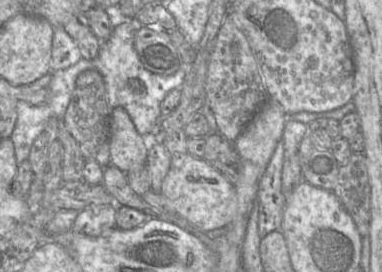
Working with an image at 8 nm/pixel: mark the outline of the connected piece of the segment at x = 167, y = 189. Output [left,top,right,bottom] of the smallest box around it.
[160,152,237,232]

